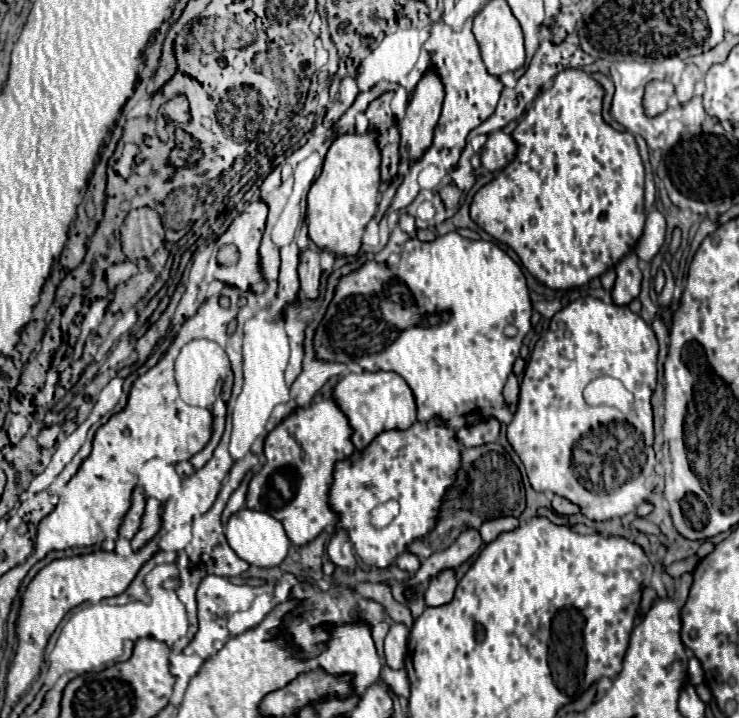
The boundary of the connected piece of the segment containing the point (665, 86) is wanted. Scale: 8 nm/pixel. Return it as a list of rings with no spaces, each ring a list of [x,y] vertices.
[[[652,81],[646,85],[644,107],[648,115],[658,115],[666,111],[668,99],[674,95],[674,85],[670,81]]]

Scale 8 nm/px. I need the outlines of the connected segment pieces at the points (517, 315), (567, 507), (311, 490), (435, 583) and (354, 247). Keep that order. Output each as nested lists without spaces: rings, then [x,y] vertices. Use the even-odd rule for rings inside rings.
[[[448,233],[432,243],[410,239],[400,253],[398,265],[386,267],[366,261],[356,273],[340,279],[336,295],[320,323],[322,327],[316,329],[314,349],[318,359],[354,361],[364,371],[398,373],[414,391],[418,421],[438,415],[456,429],[482,417],[510,423],[512,413],[508,411],[502,389],[520,355],[522,339],[532,329],[532,312],[522,269],[496,243],[472,241],[458,233]],[[506,325],[514,325],[518,335],[512,339],[504,337]]]
[[[554,497],[552,507],[554,507],[554,511],[560,513],[560,515],[576,515],[576,505],[574,505],[572,501],[564,499],[564,497]]]
[[[318,397],[308,407],[294,409],[274,431],[268,433],[268,437],[264,441],[266,465],[250,481],[246,507],[254,509],[254,511],[266,511],[274,519],[278,519],[284,525],[286,535],[294,545],[310,543],[326,525],[336,523],[336,515],[328,507],[328,489],[332,483],[332,469],[334,469],[336,461],[346,459],[352,453],[354,453],[352,427],[350,427],[348,417],[342,413],[338,403],[334,401],[334,397],[328,397],[328,399]]]
[[[442,571],[440,575],[436,575],[436,579],[430,581],[428,591],[424,593],[424,601],[428,607],[440,607],[452,601],[454,591],[456,591],[456,577],[454,571]]]
[[[376,133],[340,135],[328,149],[322,175],[312,183],[308,193],[308,235],[310,241],[334,257],[350,257],[360,251],[362,235],[378,207],[380,187],[380,151]]]

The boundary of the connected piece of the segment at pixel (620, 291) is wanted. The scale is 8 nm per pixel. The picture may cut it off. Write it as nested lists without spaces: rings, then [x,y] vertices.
[[[630,251],[620,263],[615,266],[616,280],[612,287],[612,303],[616,305],[630,305],[632,299],[640,293],[640,269],[638,269],[638,255]]]

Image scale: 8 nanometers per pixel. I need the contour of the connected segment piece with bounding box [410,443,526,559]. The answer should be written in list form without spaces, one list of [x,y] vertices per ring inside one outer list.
[[[486,443],[480,447],[464,449],[462,459],[464,459],[464,467],[460,467],[460,479],[456,481],[456,491],[448,491],[448,499],[440,509],[440,521],[436,529],[430,531],[428,539],[416,541],[410,547],[410,551],[416,553],[420,559],[426,559],[436,551],[448,549],[456,541],[456,537],[464,531],[464,525],[478,529],[484,521],[496,517],[518,519],[526,507],[520,471],[500,443]]]

